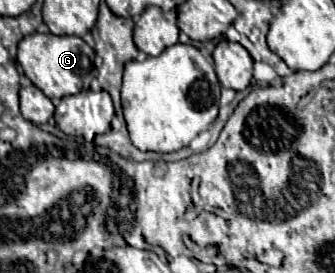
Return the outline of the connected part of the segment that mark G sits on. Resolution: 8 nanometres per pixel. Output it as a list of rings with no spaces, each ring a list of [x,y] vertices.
[[[29,34],[19,42],[17,62],[21,64],[25,76],[51,100],[59,100],[69,94],[79,94],[87,90],[95,78],[93,66],[95,50],[89,48],[79,36],[55,36],[55,34]]]

